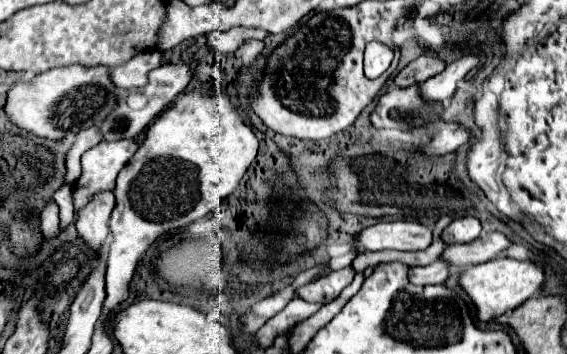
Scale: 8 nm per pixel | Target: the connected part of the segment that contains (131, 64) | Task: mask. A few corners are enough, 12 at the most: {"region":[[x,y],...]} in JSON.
{"region":[[161,50],[137,54],[111,70],[115,86],[143,88],[161,66]]}

